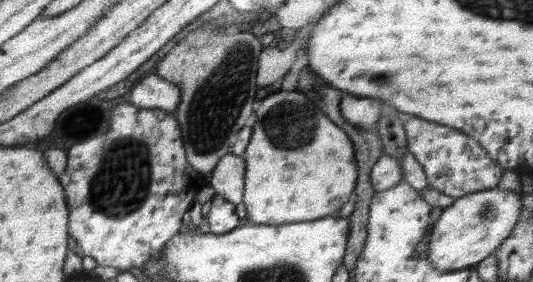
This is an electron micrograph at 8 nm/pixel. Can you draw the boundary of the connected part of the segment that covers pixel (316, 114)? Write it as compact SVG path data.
M275 87L264 92L256 114L257 122L252 126L253 134L243 154L246 171L242 203L249 222L281 225L317 220L337 212L349 200L357 184L357 160L349 136L299 91L283 91Z

